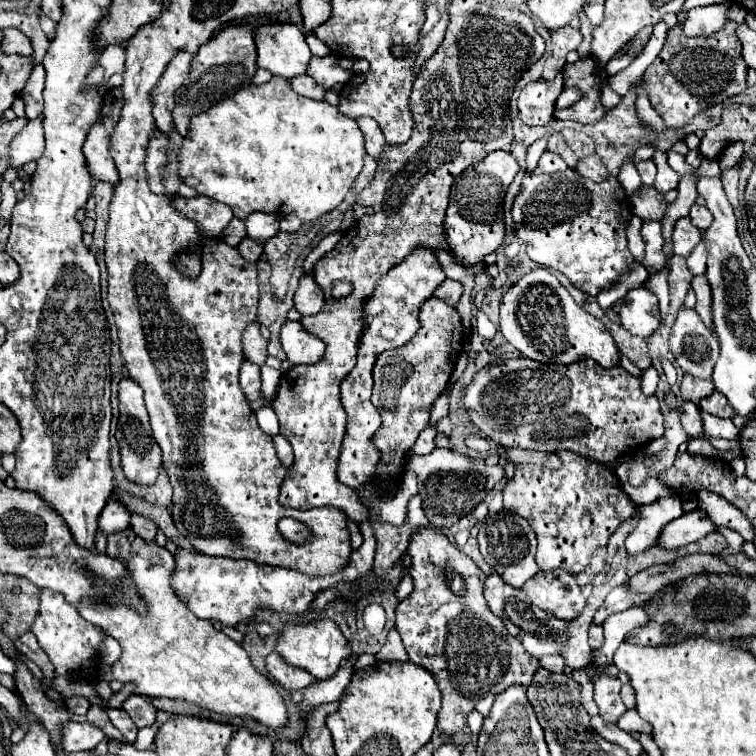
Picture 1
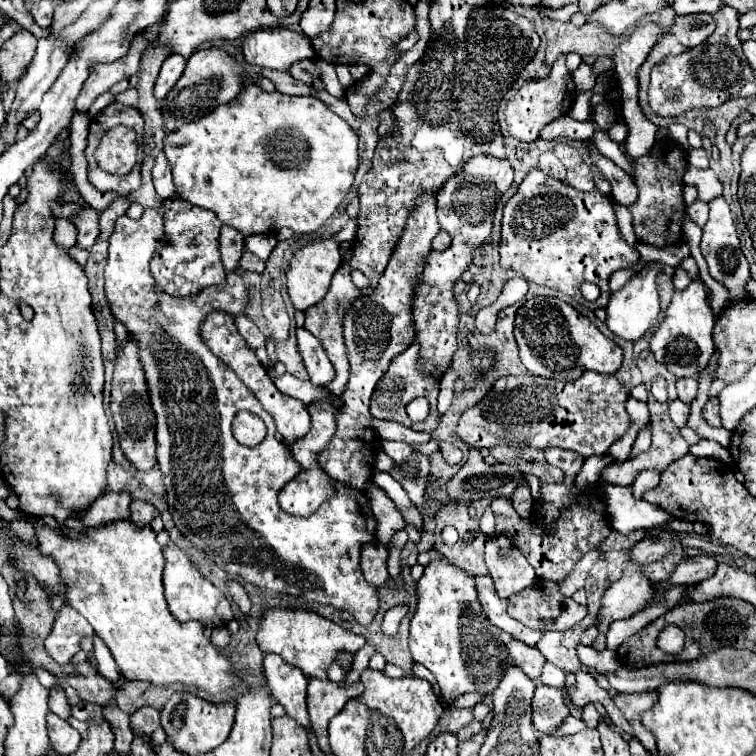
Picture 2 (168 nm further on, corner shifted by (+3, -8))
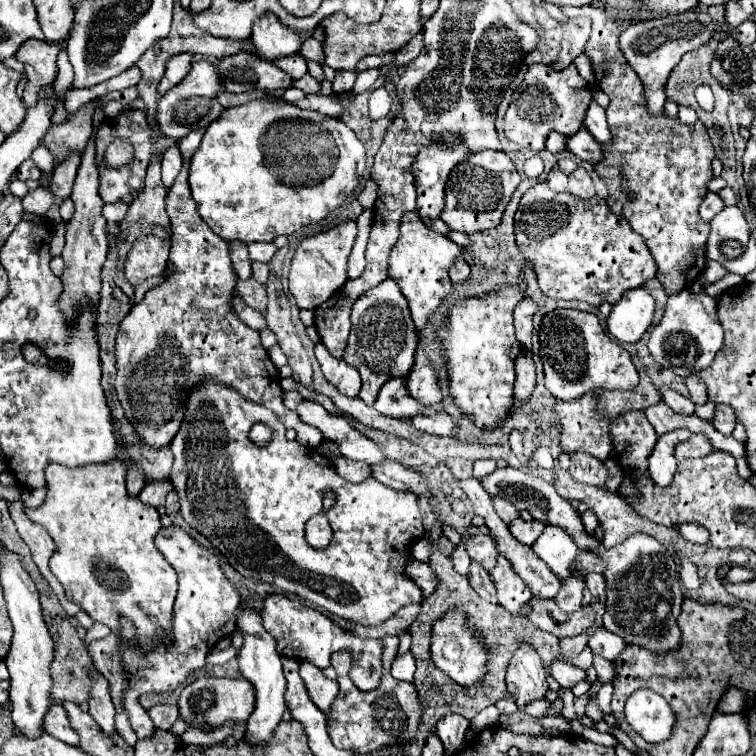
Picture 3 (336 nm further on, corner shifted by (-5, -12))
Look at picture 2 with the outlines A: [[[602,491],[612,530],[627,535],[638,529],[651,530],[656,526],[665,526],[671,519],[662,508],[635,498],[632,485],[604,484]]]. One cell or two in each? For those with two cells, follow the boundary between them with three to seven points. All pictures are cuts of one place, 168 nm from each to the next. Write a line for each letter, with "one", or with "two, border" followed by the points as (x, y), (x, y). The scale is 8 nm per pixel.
A: one

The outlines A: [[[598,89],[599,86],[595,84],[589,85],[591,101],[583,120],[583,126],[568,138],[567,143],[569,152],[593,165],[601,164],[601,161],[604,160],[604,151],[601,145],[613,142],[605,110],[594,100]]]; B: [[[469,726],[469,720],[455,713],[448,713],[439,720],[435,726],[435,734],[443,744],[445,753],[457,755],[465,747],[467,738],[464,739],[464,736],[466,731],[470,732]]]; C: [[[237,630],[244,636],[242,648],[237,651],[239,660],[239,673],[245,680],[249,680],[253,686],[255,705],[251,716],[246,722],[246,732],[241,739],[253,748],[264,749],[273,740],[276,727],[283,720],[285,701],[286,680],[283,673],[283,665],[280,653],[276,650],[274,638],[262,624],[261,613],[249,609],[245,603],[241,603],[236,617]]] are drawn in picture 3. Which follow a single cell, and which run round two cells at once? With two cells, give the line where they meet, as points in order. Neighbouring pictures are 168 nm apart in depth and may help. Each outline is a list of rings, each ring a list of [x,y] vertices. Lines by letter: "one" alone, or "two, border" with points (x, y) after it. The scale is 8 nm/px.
A: two, border (583, 125), (591, 134), (601, 144)
B: one
C: one

